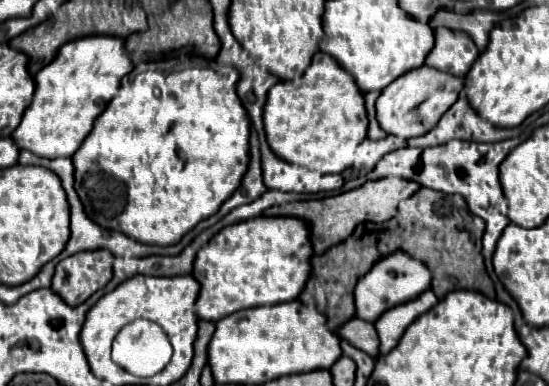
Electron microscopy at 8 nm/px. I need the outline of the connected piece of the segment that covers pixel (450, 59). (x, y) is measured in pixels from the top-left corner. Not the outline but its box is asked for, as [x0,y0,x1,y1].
[425,27,477,77]

